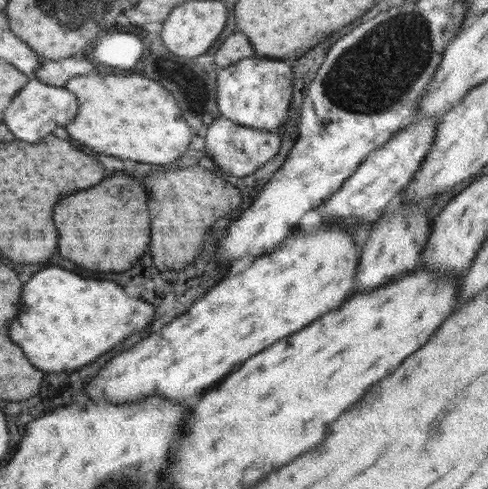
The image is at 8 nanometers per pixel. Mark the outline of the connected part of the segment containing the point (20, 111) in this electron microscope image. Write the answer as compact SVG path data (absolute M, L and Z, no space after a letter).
M34 78L29 79L10 104L4 109L4 124L10 132L26 142L40 142L44 136L52 134L56 128L64 128L78 114L79 104L76 95L66 87L52 86Z

